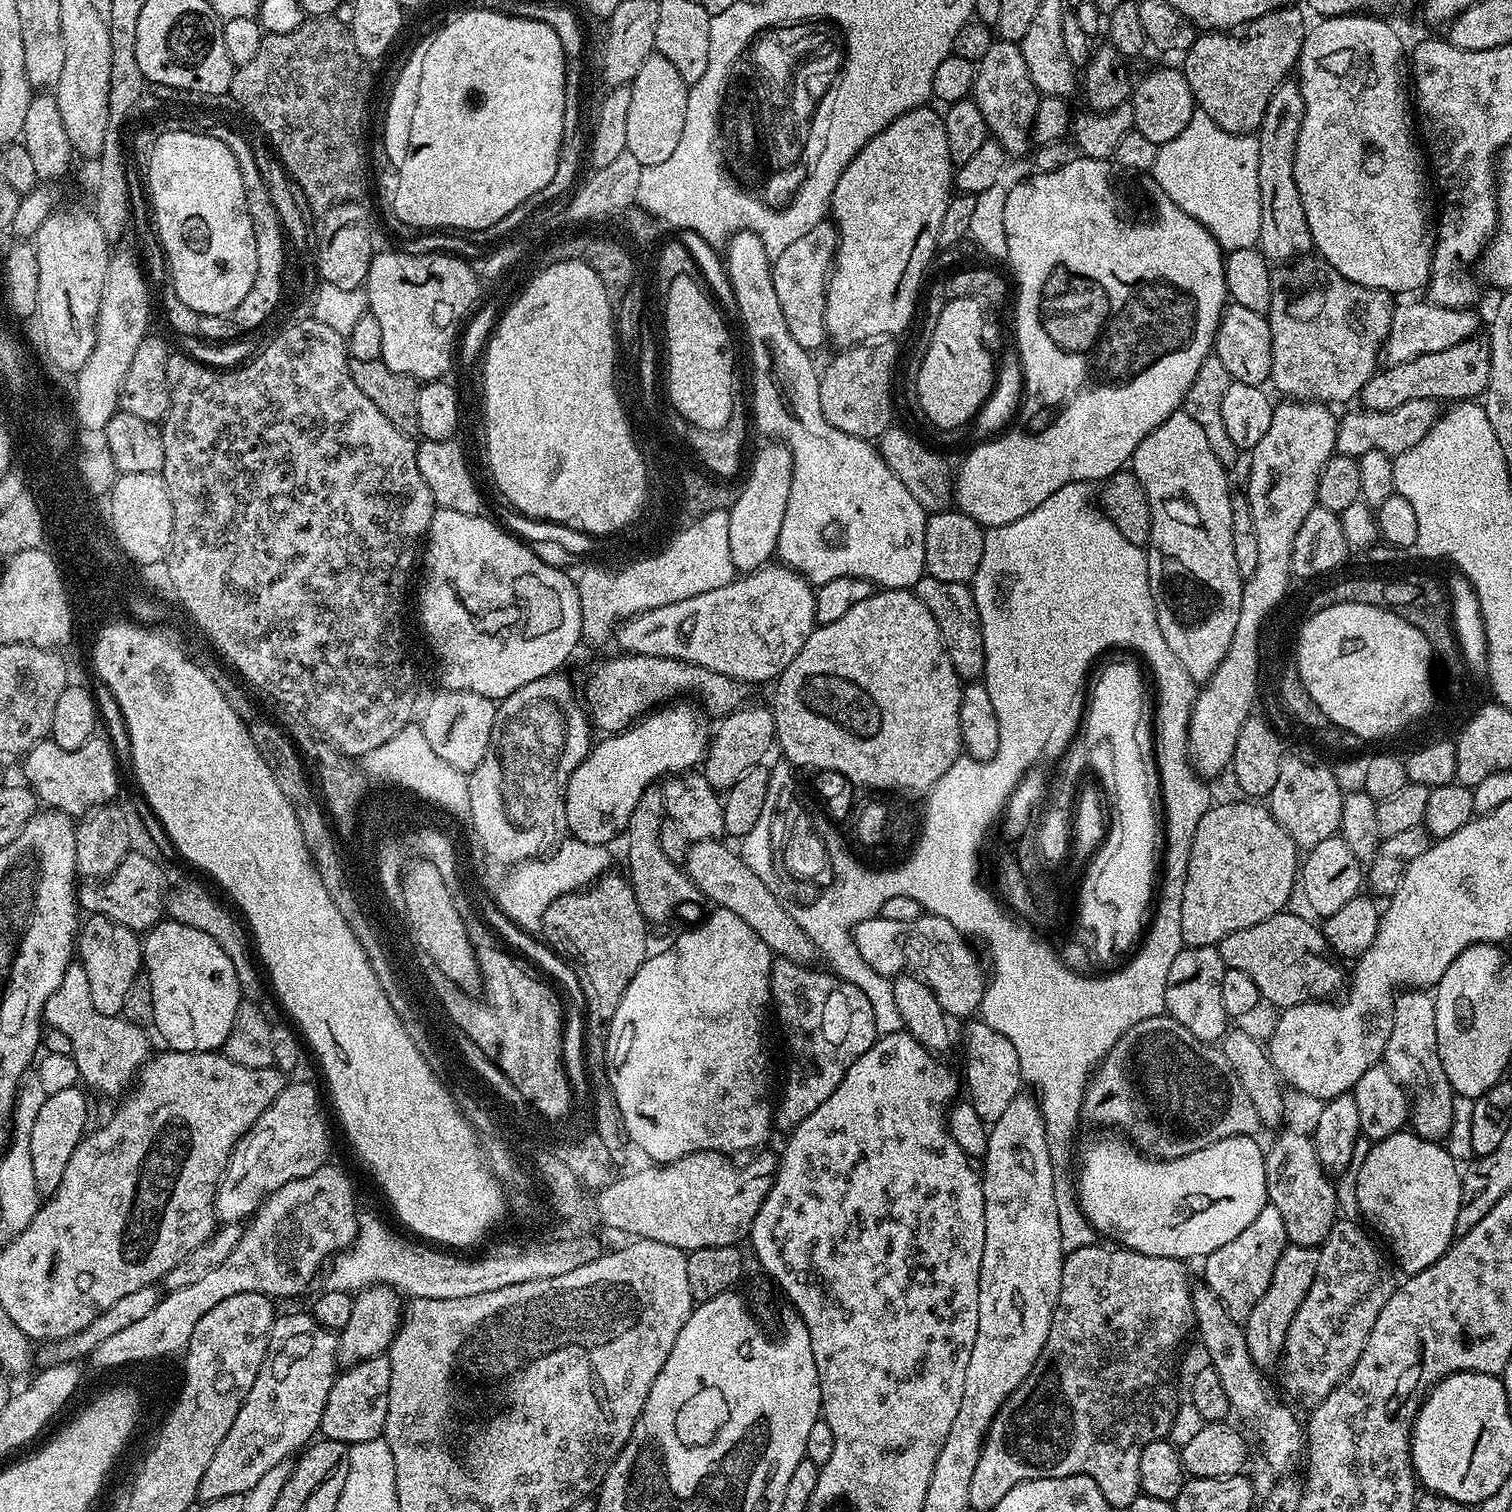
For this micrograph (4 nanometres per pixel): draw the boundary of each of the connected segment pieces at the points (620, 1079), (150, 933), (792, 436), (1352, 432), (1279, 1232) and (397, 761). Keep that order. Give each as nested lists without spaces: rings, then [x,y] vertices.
[[[713,907],[711,911],[705,915],[699,924],[684,930],[684,933],[669,946],[665,952],[649,955],[644,964],[638,970],[638,974],[634,974],[634,978],[630,978],[630,986],[626,986],[626,994],[622,994],[622,1002],[618,1002],[618,1010],[614,1010],[614,1018],[608,1023],[608,1050],[606,1053],[606,1064],[608,1070],[608,1081],[612,1083],[612,1093],[616,1095],[618,1102],[618,1110],[622,1114],[622,1122],[624,1130],[629,1141],[632,1140],[649,1156],[649,1161],[655,1162],[657,1165],[669,1164],[683,1156],[689,1156],[695,1152],[722,1152],[725,1154],[736,1154],[732,1152],[748,1152],[760,1150],[765,1147],[764,1144],[768,1140],[768,1135],[774,1132],[774,1100],[773,1097],[764,1096],[768,1092],[768,1048],[764,1045],[764,1019],[769,1019],[770,1005],[772,1004],[772,987],[770,986],[770,974],[772,973],[772,961],[774,953],[768,949],[766,942],[762,942],[762,938],[758,938],[758,934],[754,934],[754,930],[750,930],[750,926],[746,926],[746,922],[742,922],[742,918],[738,918],[738,914],[730,914],[730,910],[725,908]]]
[[[168,918],[147,929],[142,940],[142,968],[153,988],[154,1028],[168,1043],[165,1045],[173,1052],[223,1049],[242,999],[226,950],[210,934]]]
[[[734,232],[732,233],[727,245],[726,251],[726,267],[728,270],[728,277],[730,278],[730,286],[734,290],[734,298],[736,299],[736,312],[740,320],[744,323],[744,332],[748,335],[748,348],[752,351],[752,412],[750,408],[750,416],[756,419],[756,428],[760,432],[765,432],[765,437],[775,438],[777,441],[783,442],[788,445],[790,454],[792,455],[792,481],[790,482],[790,498],[786,502],[786,518],[782,518],[782,530],[778,534],[778,542],[776,543],[776,556],[779,563],[783,564],[785,568],[793,568],[794,571],[799,572],[801,576],[807,578],[809,584],[813,586],[819,586],[826,582],[834,582],[834,578],[842,578],[843,576],[849,576],[850,578],[862,578],[863,580],[869,580],[874,586],[879,586],[881,589],[885,588],[907,588],[909,590],[915,589],[916,584],[926,575],[926,569],[924,567],[924,521],[926,519],[926,513],[921,508],[918,498],[914,498],[914,494],[910,494],[910,490],[906,490],[906,486],[902,486],[902,482],[898,482],[898,478],[890,470],[890,466],[886,466],[886,462],[880,457],[879,447],[875,443],[858,438],[854,434],[846,434],[842,430],[834,430],[834,426],[830,426],[824,420],[822,414],[822,402],[820,401],[820,372],[818,371],[818,364],[811,360],[809,349],[798,346],[798,342],[794,342],[794,338],[790,335],[790,329],[786,326],[786,320],[782,318],[782,306],[778,303],[778,294],[774,294],[774,282],[772,281],[772,260],[766,254],[766,246],[762,246],[762,238],[758,238],[758,234],[753,232]]]
[[[1418,398],[1414,402],[1402,402],[1398,410],[1385,412],[1348,412],[1339,417],[1336,425],[1336,452],[1358,458],[1370,450],[1382,450],[1390,457],[1401,456],[1410,446],[1418,446],[1422,438],[1430,430],[1430,426],[1437,420],[1437,401]]]
[[[1268,1204],[1258,1218],[1238,1234],[1238,1238],[1226,1242],[1226,1246],[1218,1246],[1214,1254],[1203,1257],[1203,1283],[1219,1298],[1230,1318],[1241,1322],[1250,1318],[1250,1310],[1254,1310],[1254,1306],[1258,1306],[1258,1298],[1266,1294],[1266,1286],[1270,1286],[1270,1278],[1274,1278],[1274,1266],[1278,1266],[1278,1258],[1282,1258],[1282,1250],[1288,1245],[1282,1214],[1278,1214],[1273,1204]]]
[[[409,726],[398,730],[390,742],[382,742],[376,750],[370,750],[363,756],[362,764],[369,777],[374,780],[378,775],[399,780],[405,793],[421,796],[456,816],[464,816],[470,806],[470,790],[468,776],[458,771],[450,762],[442,762],[434,750],[430,750],[430,742],[426,742],[424,732],[418,726]]]

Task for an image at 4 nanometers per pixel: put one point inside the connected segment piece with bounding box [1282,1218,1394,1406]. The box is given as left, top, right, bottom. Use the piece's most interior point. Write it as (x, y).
(1352, 1283)

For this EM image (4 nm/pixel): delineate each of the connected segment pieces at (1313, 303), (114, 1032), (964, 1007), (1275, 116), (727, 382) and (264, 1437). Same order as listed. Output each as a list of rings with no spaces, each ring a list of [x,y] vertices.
[[[1316,254],[1305,255],[1303,258],[1297,259],[1295,262],[1281,268],[1284,269],[1281,272],[1277,271],[1272,281],[1272,301],[1270,302],[1270,310],[1266,314],[1272,338],[1271,387],[1276,387],[1282,395],[1288,396],[1287,398],[1292,400],[1319,400],[1320,403],[1329,406],[1344,404],[1347,400],[1355,401],[1358,394],[1366,386],[1368,379],[1377,372],[1378,365],[1381,363],[1379,360],[1382,360],[1384,341],[1388,338],[1390,322],[1392,321],[1393,297],[1382,290],[1358,286],[1358,282],[1350,282],[1346,278],[1342,278],[1342,274],[1336,272],[1331,265],[1327,264],[1323,258]]]
[[[79,962],[69,964],[62,986],[50,994],[44,1007],[44,1024],[62,1030],[62,1034],[70,1038],[73,1056],[92,1056],[92,1084],[104,1096],[123,1097],[150,1056],[145,1029],[141,1025],[128,1023],[120,1016],[98,1014],[98,1010],[94,1010],[86,970]]]
[[[923,914],[914,922],[894,922],[893,919],[882,915],[871,916],[863,920],[851,931],[852,943],[856,946],[856,955],[861,961],[868,963],[867,967],[882,978],[895,978],[907,969],[917,980],[925,980],[932,988],[932,993],[938,998],[942,1010],[949,1018],[964,1016],[968,1018],[979,1009],[986,983],[986,972],[980,969],[980,960],[971,948],[963,932],[951,924],[946,918]]]
[[[1287,78],[1270,94],[1270,102],[1266,106],[1266,114],[1258,129],[1260,153],[1258,154],[1258,198],[1262,206],[1262,222],[1258,247],[1270,262],[1292,262],[1313,251],[1310,238],[1310,226],[1306,226],[1306,214],[1302,210],[1302,198],[1298,194],[1298,186],[1294,182],[1294,154],[1298,142],[1298,130],[1304,117],[1302,90],[1295,79]]]
[[[692,280],[676,281],[670,284],[663,310],[662,339],[666,345],[666,387],[674,410],[696,428],[717,432],[730,422],[734,401],[732,401],[732,344],[728,341],[728,328],[720,324],[722,312],[711,299],[704,300],[705,289],[692,285]]]
[[[307,1311],[296,1312],[293,1316],[277,1315],[272,1323],[268,1353],[258,1370],[258,1378],[254,1378],[254,1386],[250,1386],[250,1394],[246,1394],[246,1402],[242,1410],[238,1410],[234,1426],[230,1426],[226,1438],[222,1438],[222,1446],[214,1450],[214,1459],[210,1466],[206,1466],[206,1474],[200,1483],[201,1501],[226,1498],[230,1494],[243,1496],[262,1479],[262,1474],[285,1463],[295,1448],[303,1449],[319,1433],[322,1410],[326,1410],[326,1398],[330,1398],[332,1382],[338,1372],[337,1343],[337,1333],[319,1324]]]

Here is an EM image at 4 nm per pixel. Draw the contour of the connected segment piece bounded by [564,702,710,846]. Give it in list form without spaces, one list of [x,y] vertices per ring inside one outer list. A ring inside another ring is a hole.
[[[688,702],[669,703],[659,710],[647,713],[631,728],[605,735],[604,741],[601,744],[599,741],[589,752],[588,757],[573,770],[568,780],[568,789],[564,792],[564,805],[568,823],[567,831],[575,839],[587,844],[611,845],[611,840],[619,832],[621,835],[627,829],[630,814],[634,814],[634,806],[638,806],[638,798],[642,798],[647,788],[653,787],[657,781],[669,774],[679,774],[695,769],[703,761],[710,743],[710,732],[704,729],[705,717],[684,703]]]

